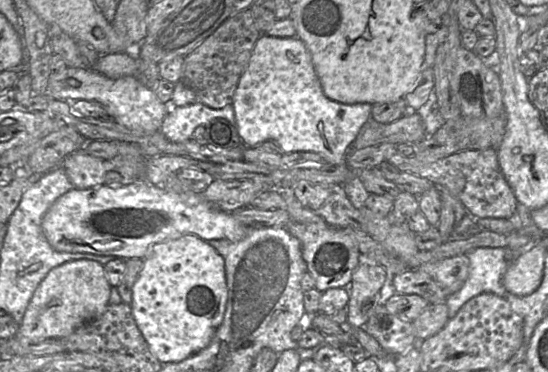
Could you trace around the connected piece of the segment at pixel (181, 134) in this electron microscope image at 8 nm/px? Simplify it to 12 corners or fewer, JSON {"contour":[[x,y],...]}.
{"contour":[[195,102],[171,107],[159,131],[169,141],[191,139],[198,126],[222,118],[235,125],[232,105]]}

